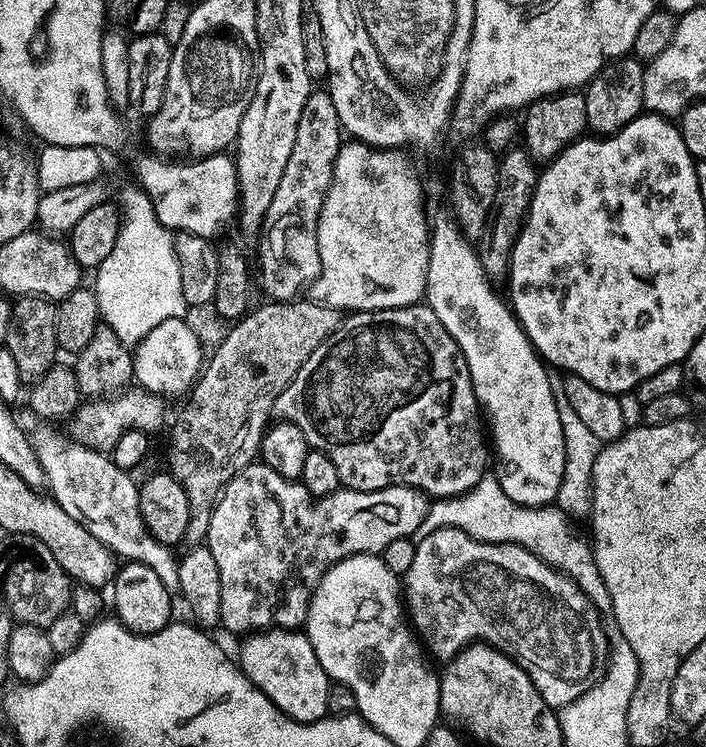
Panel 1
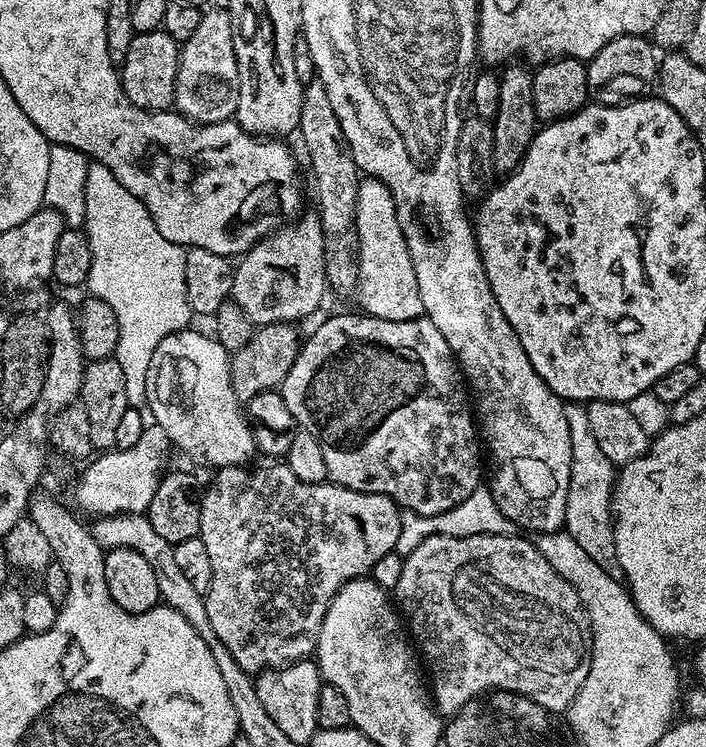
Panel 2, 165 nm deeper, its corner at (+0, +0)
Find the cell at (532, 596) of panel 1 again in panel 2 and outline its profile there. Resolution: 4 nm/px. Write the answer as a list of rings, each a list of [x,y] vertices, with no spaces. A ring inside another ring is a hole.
[[[512,535],[431,536],[426,538],[426,542],[419,544],[409,556],[404,557],[402,578],[398,578],[398,586],[394,589],[394,600],[406,621],[407,631],[411,633],[418,645],[419,655],[420,652],[424,655],[423,663],[430,677],[432,699],[441,717],[452,717],[466,702],[493,690],[517,692],[518,695],[526,696],[529,700],[547,708],[549,713],[563,713],[574,702],[578,690],[582,690],[582,682],[586,682],[586,674],[590,674],[592,624],[588,620],[588,612],[584,609],[584,604],[580,601],[580,595],[552,569],[550,562],[546,562],[546,558],[542,558],[542,554],[536,549],[531,539],[523,540],[520,536]]]

